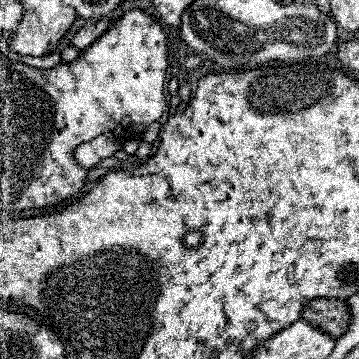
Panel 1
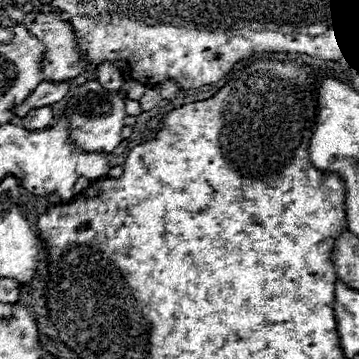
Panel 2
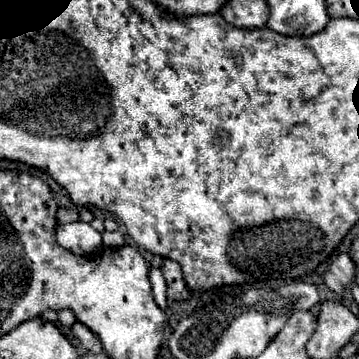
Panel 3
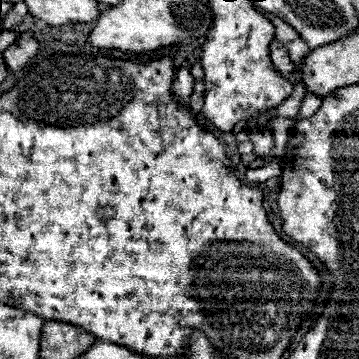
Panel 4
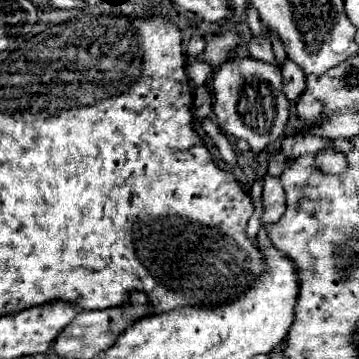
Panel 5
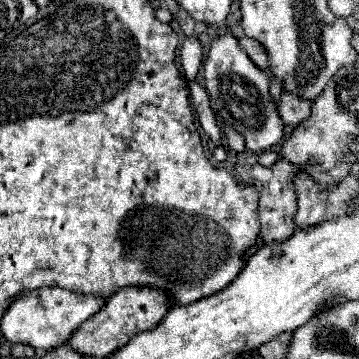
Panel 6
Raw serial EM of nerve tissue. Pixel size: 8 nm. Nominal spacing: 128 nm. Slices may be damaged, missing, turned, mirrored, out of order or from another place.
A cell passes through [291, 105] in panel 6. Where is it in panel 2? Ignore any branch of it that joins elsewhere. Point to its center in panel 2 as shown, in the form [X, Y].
[47, 93]

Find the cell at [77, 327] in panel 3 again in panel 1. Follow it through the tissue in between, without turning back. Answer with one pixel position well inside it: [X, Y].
[92, 31]

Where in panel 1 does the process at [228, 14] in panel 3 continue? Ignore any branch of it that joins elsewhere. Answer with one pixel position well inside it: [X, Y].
[331, 316]

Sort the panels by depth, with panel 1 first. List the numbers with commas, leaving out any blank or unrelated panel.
1, 3, 4, 2, 5, 6

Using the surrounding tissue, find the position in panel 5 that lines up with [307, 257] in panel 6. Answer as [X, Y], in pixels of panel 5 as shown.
[304, 259]

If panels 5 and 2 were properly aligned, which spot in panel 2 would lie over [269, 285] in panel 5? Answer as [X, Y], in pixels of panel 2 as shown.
[266, 76]

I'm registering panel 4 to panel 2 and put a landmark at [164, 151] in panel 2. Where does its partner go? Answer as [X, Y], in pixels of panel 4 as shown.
[213, 177]

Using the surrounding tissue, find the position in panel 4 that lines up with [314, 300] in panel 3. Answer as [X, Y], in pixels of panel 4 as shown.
[56, 40]

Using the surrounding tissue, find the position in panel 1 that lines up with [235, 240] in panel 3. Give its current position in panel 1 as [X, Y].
[259, 103]

